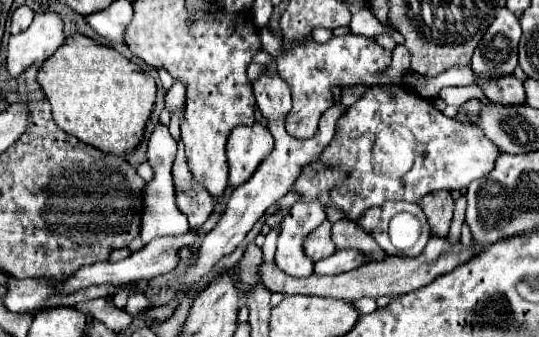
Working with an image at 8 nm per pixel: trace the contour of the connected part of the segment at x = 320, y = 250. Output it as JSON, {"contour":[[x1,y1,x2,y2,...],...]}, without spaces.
{"contour":[[325,221,315,231,309,233,309,237,305,241,305,253,313,263,317,263,317,261,333,255,335,251,337,249,335,249,335,245,331,241,331,223]]}

